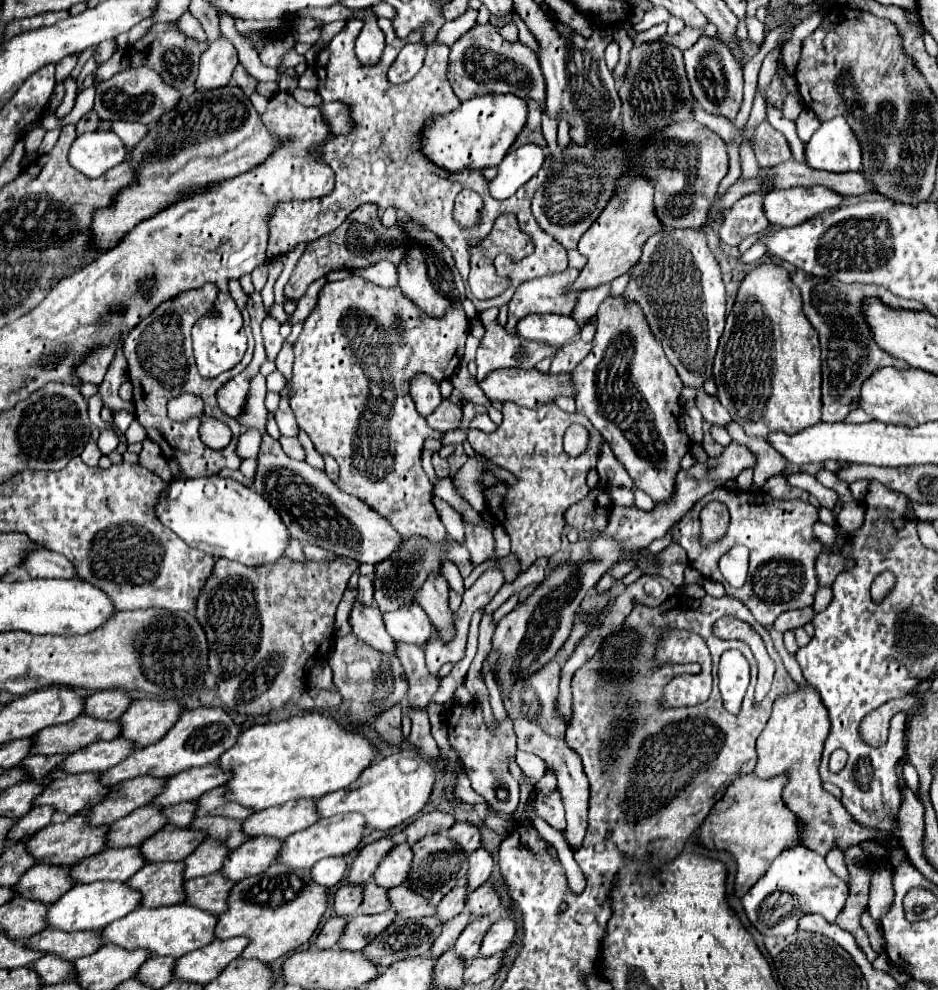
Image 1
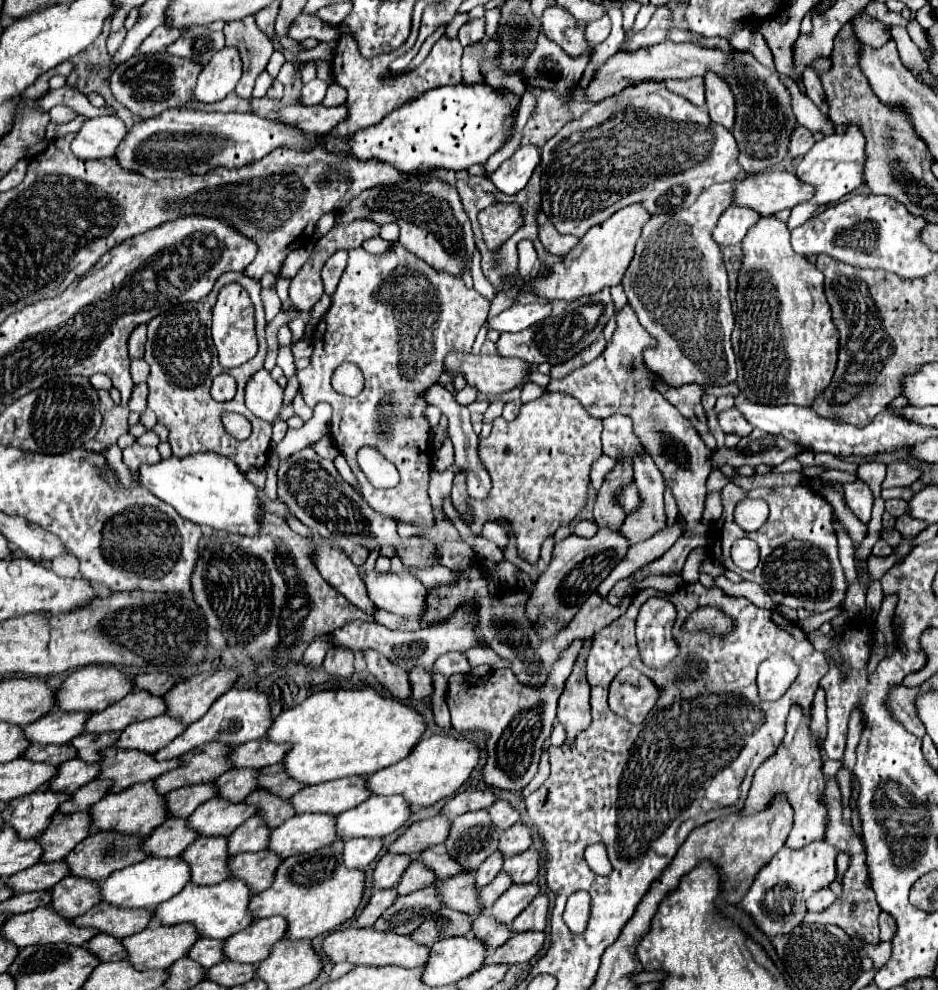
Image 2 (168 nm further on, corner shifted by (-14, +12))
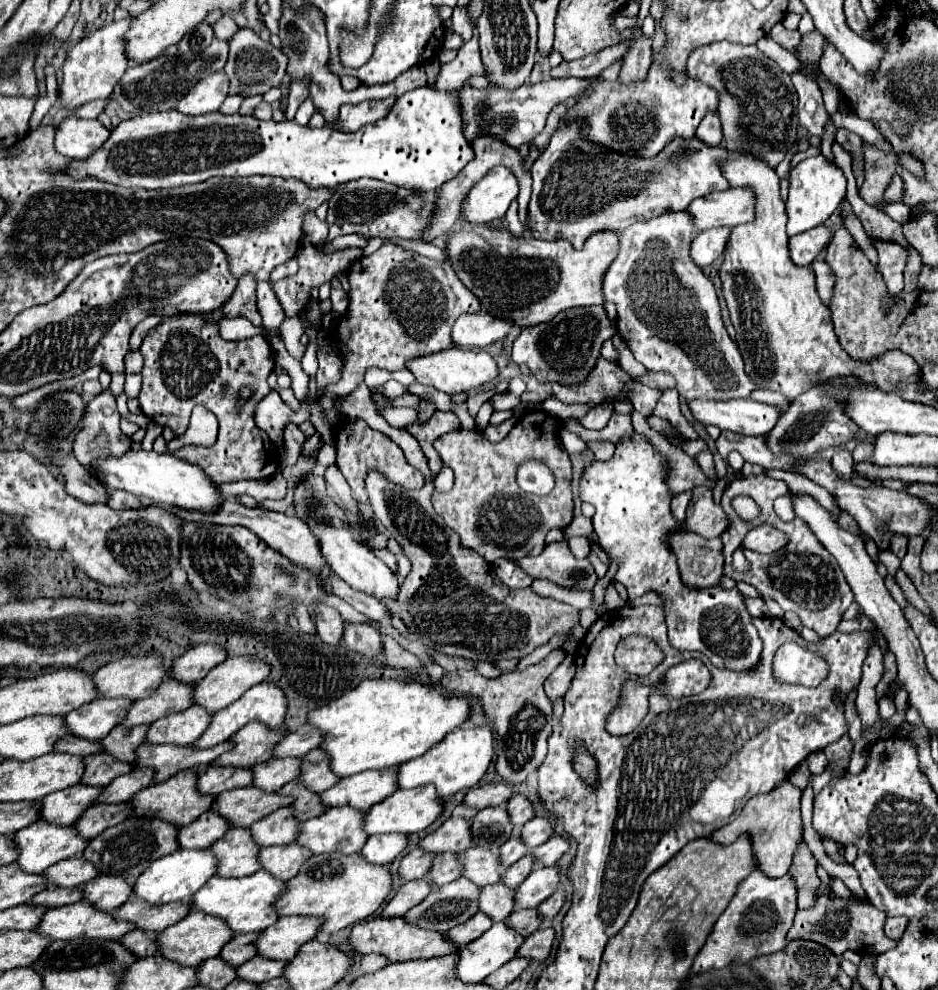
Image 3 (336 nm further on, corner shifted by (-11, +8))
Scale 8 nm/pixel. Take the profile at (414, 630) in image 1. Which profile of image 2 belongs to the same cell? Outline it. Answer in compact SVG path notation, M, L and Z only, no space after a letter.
M360 567L370 601L400 617L420 617L426 609L426 587L410 573L378 573Z

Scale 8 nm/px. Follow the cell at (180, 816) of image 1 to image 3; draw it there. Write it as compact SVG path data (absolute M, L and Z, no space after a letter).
M269 759L265 763L253 765L251 767L251 775L253 775L251 787L273 793L281 785L293 781L299 775L299 763L301 759Z

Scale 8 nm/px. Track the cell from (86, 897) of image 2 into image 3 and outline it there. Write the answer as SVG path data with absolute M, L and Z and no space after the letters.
M99 875L91 879L91 883L81 885L83 899L89 901L99 911L115 911L121 903L125 903L131 895L131 885L125 879L115 879L109 875Z

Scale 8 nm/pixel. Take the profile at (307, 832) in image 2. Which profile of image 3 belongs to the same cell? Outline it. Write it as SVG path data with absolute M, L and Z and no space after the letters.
M353 807L327 809L323 815L301 823L295 843L313 853L357 853L367 841L361 823L363 811L355 811Z

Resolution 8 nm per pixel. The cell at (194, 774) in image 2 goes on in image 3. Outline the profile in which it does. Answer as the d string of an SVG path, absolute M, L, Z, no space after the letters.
M247 723L239 729L229 741L233 749L217 757L207 765L209 767L251 767L255 763L263 763L271 759L271 743L279 737L281 729L267 729L261 723Z

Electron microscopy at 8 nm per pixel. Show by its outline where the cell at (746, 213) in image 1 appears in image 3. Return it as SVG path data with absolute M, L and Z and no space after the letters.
M715 227L699 233L691 243L691 257L699 267L711 265L719 255L723 255L727 241L731 235L731 227Z

